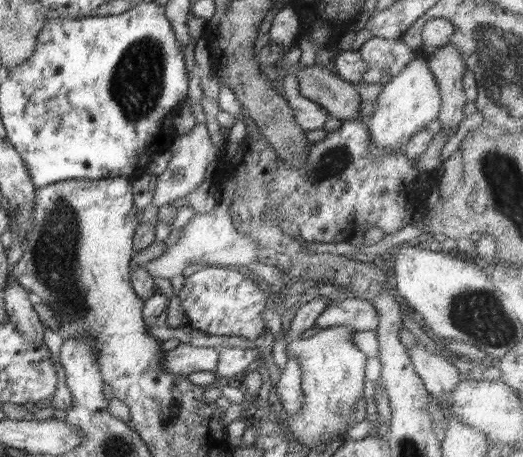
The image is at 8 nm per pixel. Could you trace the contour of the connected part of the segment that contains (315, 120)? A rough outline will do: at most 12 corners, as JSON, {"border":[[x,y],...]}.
{"border":[[285,74],[285,99],[305,132],[322,129],[328,111],[299,95],[293,74]]}

